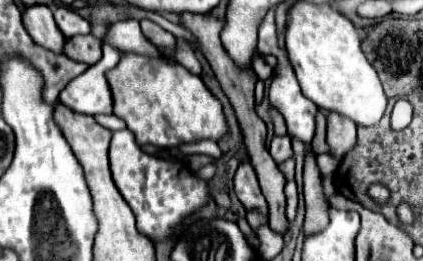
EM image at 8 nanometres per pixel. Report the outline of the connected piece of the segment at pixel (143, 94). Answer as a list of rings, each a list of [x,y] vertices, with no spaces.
[[[121,51],[121,61],[113,69],[109,69],[105,77],[109,77],[109,87],[113,93],[113,113],[127,123],[129,131],[135,135],[135,141],[139,145],[151,143],[155,147],[177,147],[201,139],[219,141],[221,137],[227,135],[227,123],[223,117],[221,103],[211,95],[211,91],[205,87],[201,77],[189,73],[183,65],[179,65],[171,57],[163,57],[163,55],[147,57],[131,51]]]

